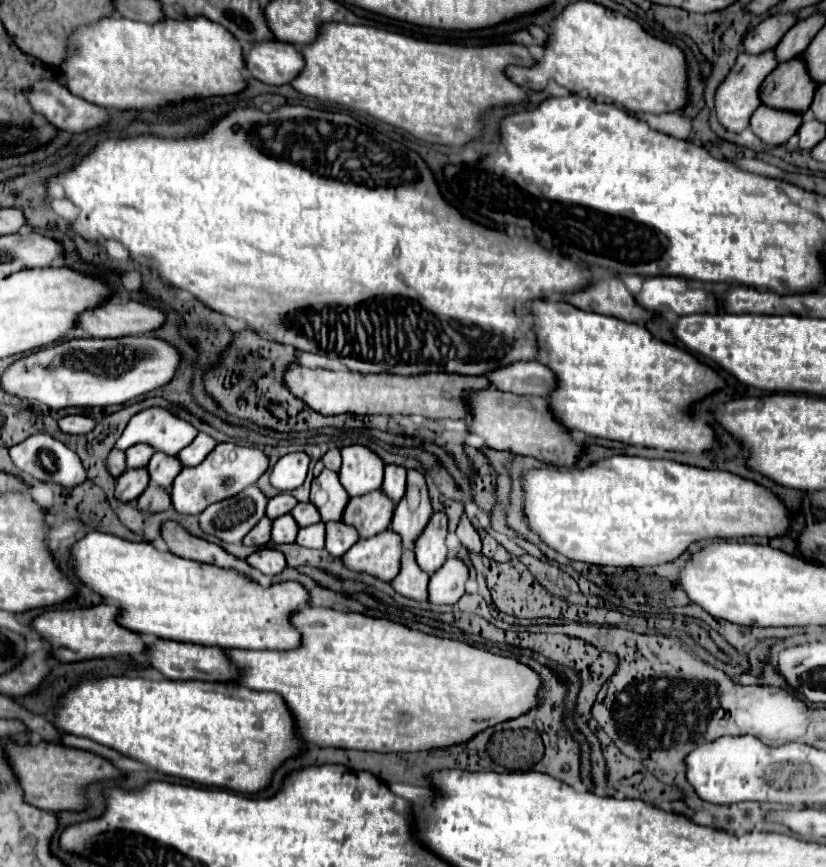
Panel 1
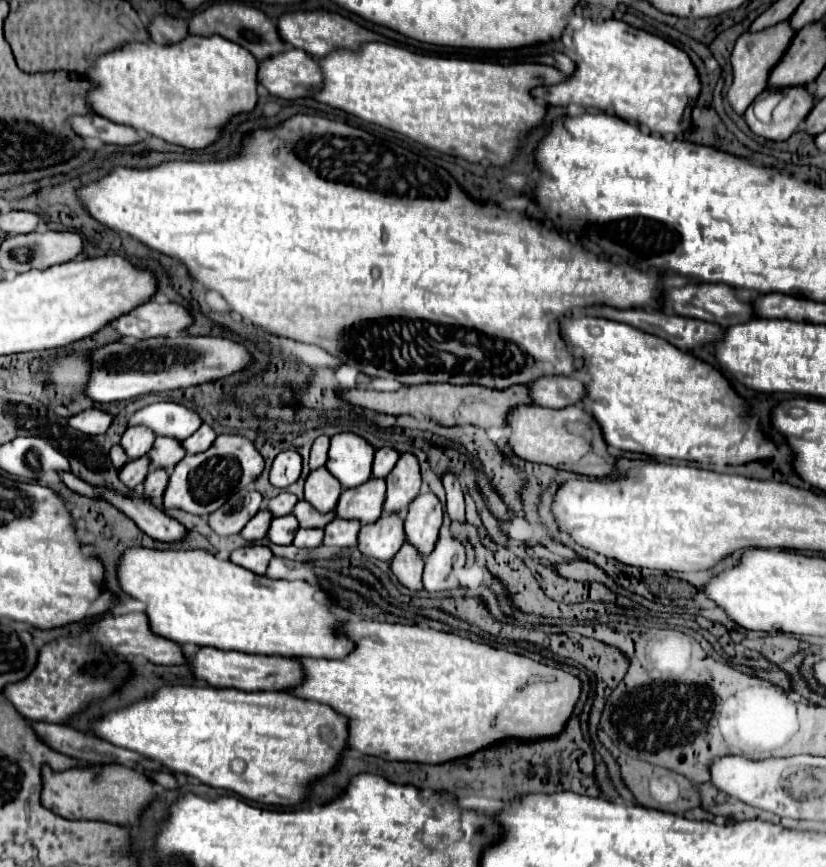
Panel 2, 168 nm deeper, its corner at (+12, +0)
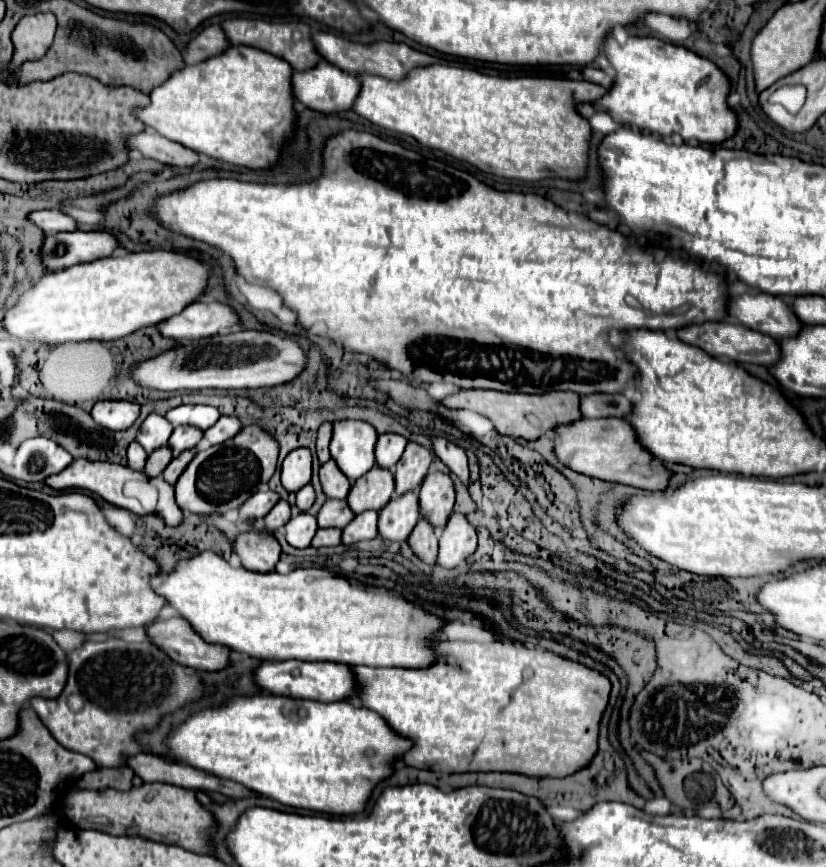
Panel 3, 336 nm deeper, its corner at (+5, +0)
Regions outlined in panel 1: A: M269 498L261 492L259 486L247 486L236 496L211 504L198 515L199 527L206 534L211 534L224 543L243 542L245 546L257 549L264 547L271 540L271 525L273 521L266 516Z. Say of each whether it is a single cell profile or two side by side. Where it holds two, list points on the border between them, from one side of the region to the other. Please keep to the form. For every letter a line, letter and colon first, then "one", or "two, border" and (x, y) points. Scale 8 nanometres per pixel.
A: two, border (265, 516), (251, 528), (242, 541)

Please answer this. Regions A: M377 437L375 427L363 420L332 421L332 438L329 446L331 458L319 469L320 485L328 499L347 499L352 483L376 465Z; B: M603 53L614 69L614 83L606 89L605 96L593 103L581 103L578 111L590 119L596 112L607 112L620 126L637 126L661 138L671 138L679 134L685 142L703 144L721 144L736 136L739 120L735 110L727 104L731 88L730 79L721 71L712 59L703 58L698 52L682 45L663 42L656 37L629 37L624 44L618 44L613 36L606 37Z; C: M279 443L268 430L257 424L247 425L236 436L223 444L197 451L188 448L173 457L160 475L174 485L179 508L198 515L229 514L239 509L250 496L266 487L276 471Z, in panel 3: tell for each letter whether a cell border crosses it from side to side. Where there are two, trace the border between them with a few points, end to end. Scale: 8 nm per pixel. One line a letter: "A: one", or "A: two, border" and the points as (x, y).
A: two, border (332, 457), (336, 465), (352, 482)
B: one
C: two, border (198, 451), (184, 468), (173, 484)

